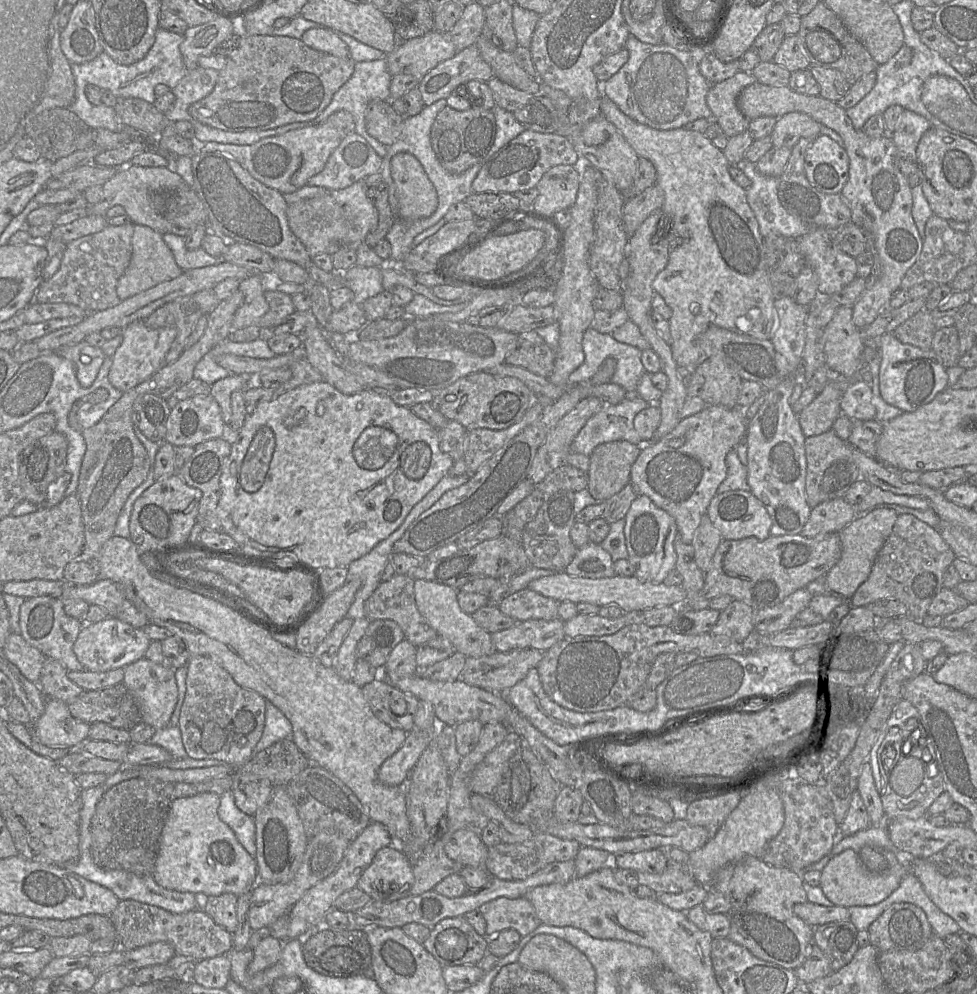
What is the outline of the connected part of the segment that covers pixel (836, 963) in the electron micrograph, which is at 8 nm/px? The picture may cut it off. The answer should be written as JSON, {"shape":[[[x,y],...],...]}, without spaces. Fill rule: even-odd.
{"shape":[[[849,919],[814,928],[813,944],[827,957],[832,971],[838,971],[853,959],[859,949],[857,932],[857,928]]]}

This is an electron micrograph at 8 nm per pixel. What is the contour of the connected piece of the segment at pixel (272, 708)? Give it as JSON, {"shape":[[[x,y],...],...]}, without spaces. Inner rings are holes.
{"shape":[[[265,701],[265,724],[262,736],[253,750],[253,755],[279,740],[291,738],[292,725],[289,719],[271,701]]]}

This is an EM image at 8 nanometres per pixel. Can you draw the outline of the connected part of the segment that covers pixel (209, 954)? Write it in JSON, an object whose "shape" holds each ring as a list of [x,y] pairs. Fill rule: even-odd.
{"shape":[[[121,900],[110,918],[117,932],[118,947],[124,951],[156,942],[166,942],[172,945],[175,955],[199,961],[227,954],[232,948],[232,933],[216,924],[199,908],[174,914],[135,900]]]}

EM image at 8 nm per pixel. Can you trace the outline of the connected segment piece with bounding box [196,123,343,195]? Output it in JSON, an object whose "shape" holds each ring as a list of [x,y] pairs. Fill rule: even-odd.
{"shape":[[[323,123],[263,138],[251,145],[206,142],[196,145],[196,152],[225,153],[235,159],[256,180],[284,195],[308,185],[309,179],[324,169],[329,157],[342,140],[342,135],[334,127]]]}

